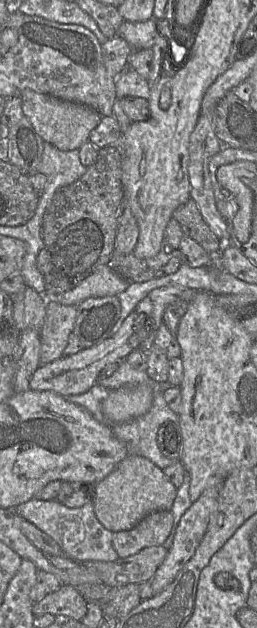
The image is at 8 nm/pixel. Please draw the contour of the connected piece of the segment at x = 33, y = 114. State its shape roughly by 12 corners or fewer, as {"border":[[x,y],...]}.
{"border":[[18,91],[41,138],[62,151],[89,140],[102,115],[81,103]]}

